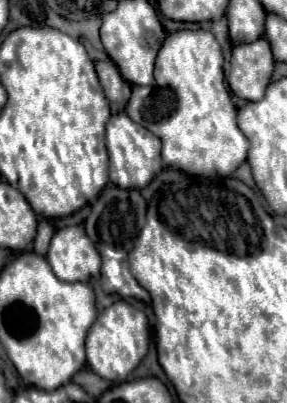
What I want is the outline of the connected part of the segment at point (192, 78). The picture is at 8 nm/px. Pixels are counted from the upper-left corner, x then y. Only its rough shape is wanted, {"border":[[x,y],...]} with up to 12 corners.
{"border":[[207,30],[169,34],[127,114],[187,174],[231,176],[249,140]]}

